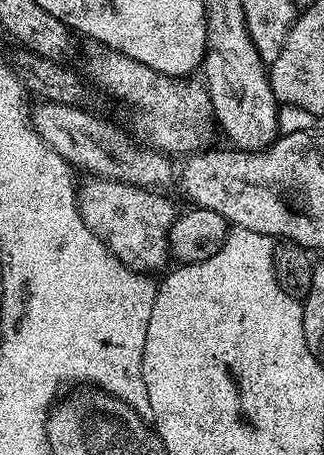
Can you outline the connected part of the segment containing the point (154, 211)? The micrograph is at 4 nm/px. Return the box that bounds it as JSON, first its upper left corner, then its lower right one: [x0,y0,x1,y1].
[78,178,177,274]

